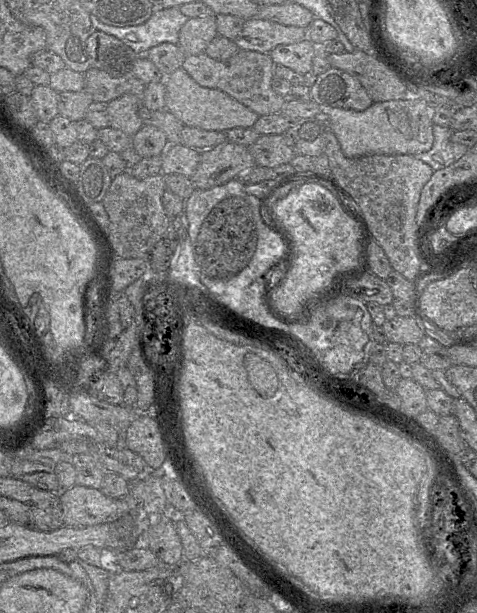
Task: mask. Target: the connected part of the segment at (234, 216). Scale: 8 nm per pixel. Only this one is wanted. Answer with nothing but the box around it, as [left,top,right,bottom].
[194,197,257,280]

